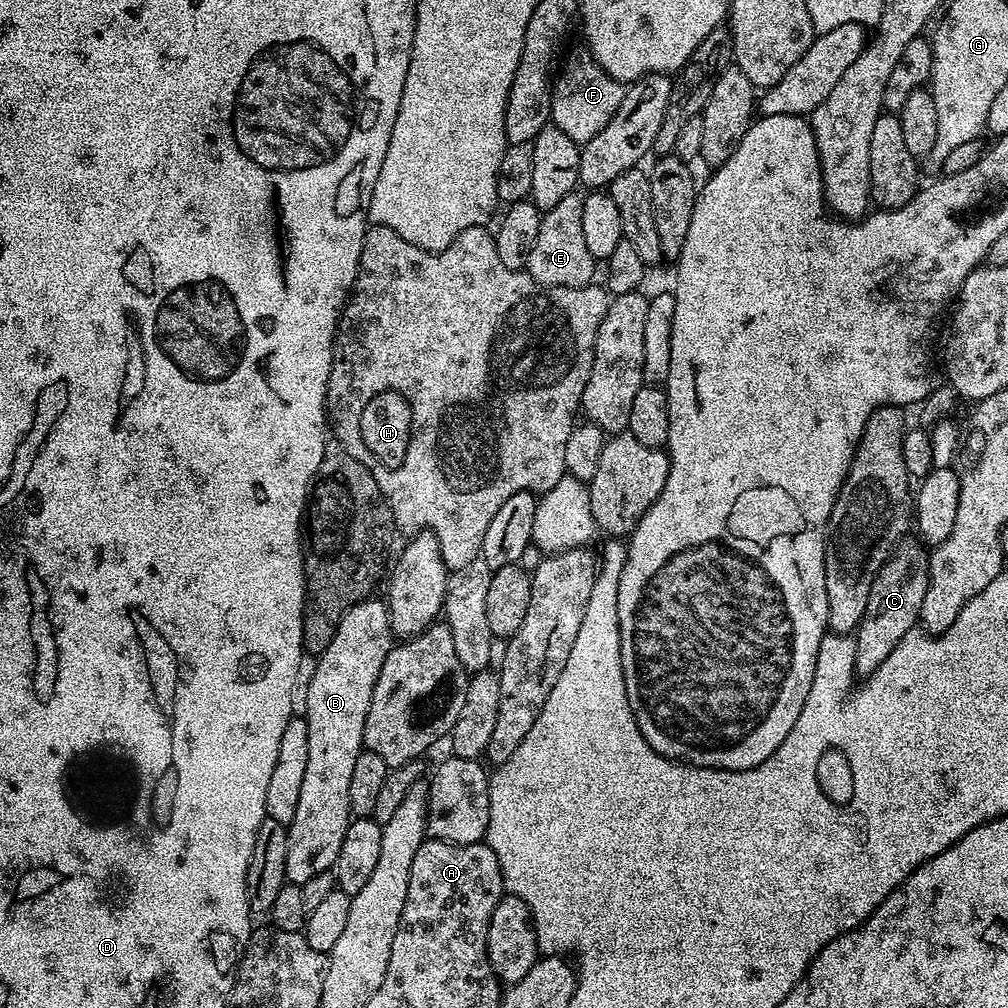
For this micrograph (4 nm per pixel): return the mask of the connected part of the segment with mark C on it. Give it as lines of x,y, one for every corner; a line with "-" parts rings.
908,538
897,544
887,564
882,566
878,578
874,578
874,586
870,586
866,614
854,633
857,677
871,676
878,666
882,666
882,662
886,662
886,658
890,658
890,650
894,650
894,646
898,646
898,642
902,642
902,638
906,638
906,634
917,627
928,589
929,553
923,543
913,540

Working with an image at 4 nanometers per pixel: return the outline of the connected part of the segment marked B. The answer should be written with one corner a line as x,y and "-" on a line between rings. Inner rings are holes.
376,599
363,600
342,617
330,646
326,646
326,650
318,657
310,681
306,701
310,759
306,762
306,775
302,781
302,794
298,798
294,822
287,825
286,874
287,883
290,884
305,884
318,874
333,871
338,850
342,850
342,838
350,823
350,777
354,774
354,762
358,762
358,754
364,748
364,727
366,714
370,710
370,698
374,694
378,674
386,662
386,654
394,647
388,605
383,599

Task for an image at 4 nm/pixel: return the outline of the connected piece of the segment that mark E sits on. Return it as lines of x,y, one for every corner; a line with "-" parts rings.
579,191
571,192
558,206
547,209
540,217
538,239
534,250
530,250
527,273
540,284
546,286
566,286
581,288
593,283
592,276
598,268
598,261
590,254
582,235
582,202
584,196

